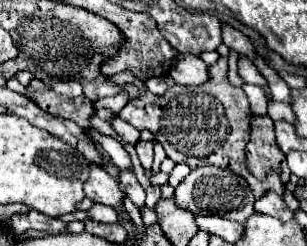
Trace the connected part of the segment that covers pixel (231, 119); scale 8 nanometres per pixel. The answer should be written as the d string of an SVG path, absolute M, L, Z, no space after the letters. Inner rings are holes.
M219 57L217 63L209 67L209 81L197 87L171 87L163 97L151 91L141 91L137 99L131 99L119 113L119 117L137 129L149 129L157 143L163 145L167 157L175 163L187 163L191 169L203 165L227 167L241 173L255 197L273 189L283 195L283 183L277 169L267 173L263 179L253 177L245 169L245 145L249 143L249 101L243 89L237 89L227 79L227 57Z

